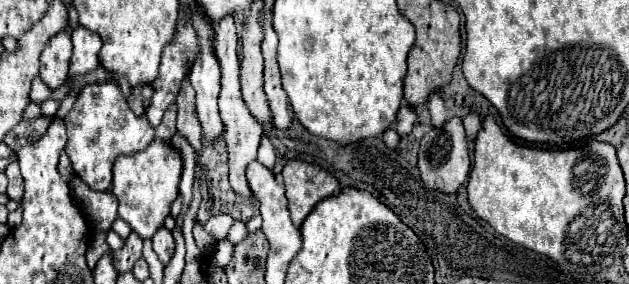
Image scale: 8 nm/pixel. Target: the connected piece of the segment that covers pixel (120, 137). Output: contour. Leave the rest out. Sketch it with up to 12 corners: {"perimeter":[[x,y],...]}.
{"perimeter":[[114,82],[88,84],[64,118],[76,176],[106,192],[118,156],[154,140]]}

